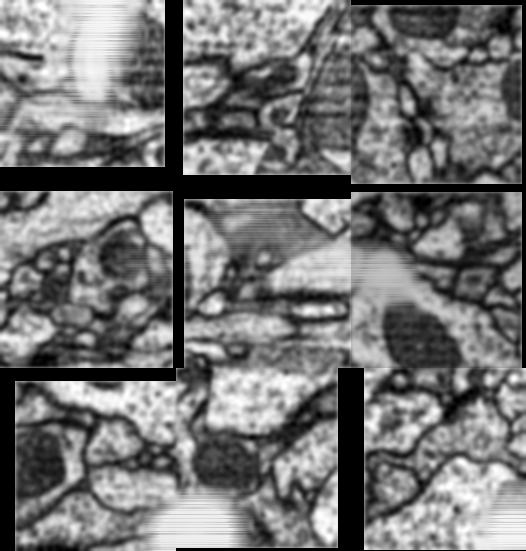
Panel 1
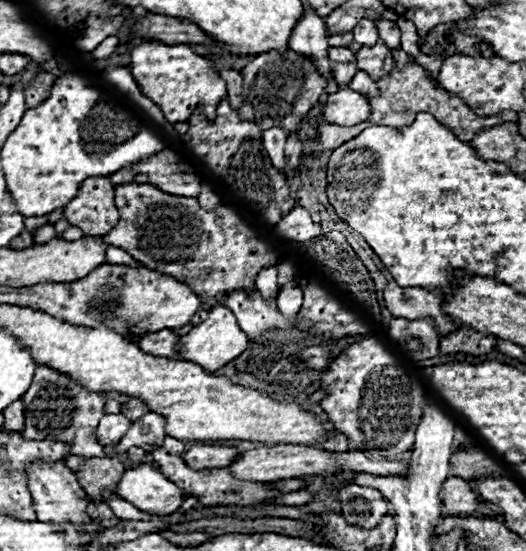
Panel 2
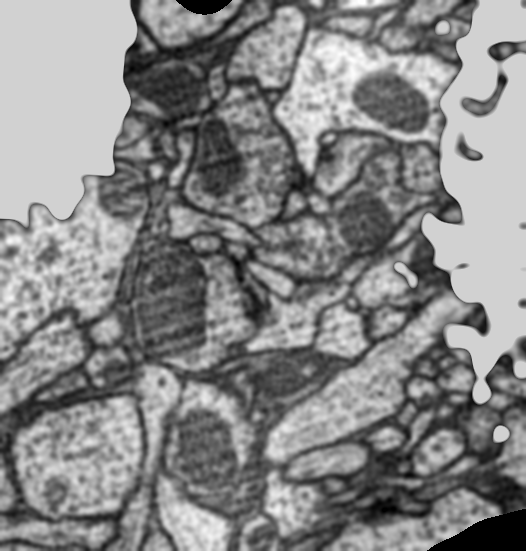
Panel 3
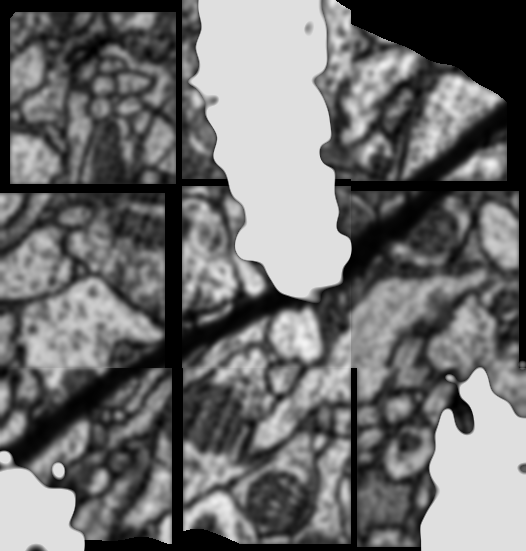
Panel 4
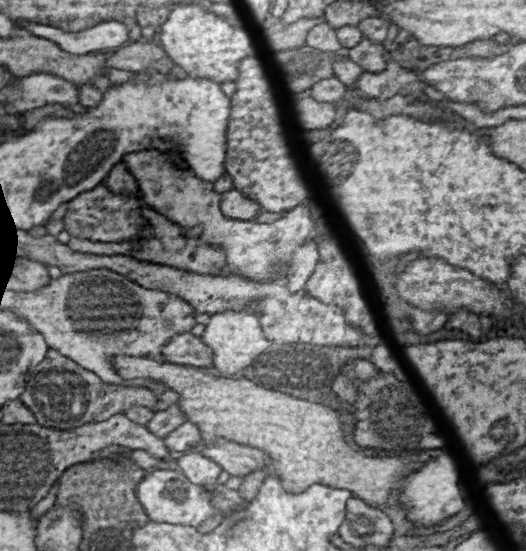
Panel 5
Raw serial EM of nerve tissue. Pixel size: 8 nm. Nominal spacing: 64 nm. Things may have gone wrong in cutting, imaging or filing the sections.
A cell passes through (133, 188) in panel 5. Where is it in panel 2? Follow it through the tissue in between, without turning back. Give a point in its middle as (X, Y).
(220, 250)

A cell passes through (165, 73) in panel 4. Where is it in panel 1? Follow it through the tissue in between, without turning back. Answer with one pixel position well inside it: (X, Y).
(523, 423)

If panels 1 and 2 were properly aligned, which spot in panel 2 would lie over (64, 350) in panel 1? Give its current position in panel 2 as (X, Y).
(105, 507)

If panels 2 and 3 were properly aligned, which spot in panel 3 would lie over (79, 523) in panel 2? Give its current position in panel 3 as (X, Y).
(516, 458)

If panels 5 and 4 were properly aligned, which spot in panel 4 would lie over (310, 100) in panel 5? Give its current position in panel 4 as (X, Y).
(144, 142)

